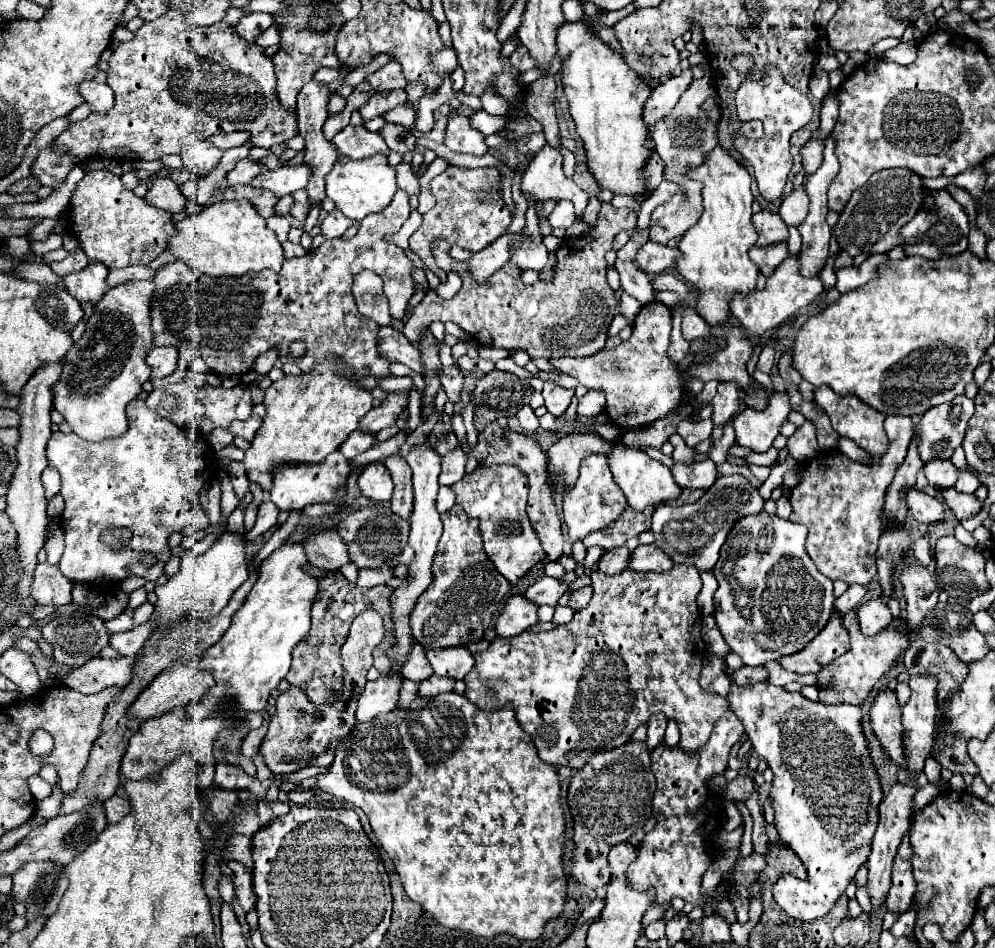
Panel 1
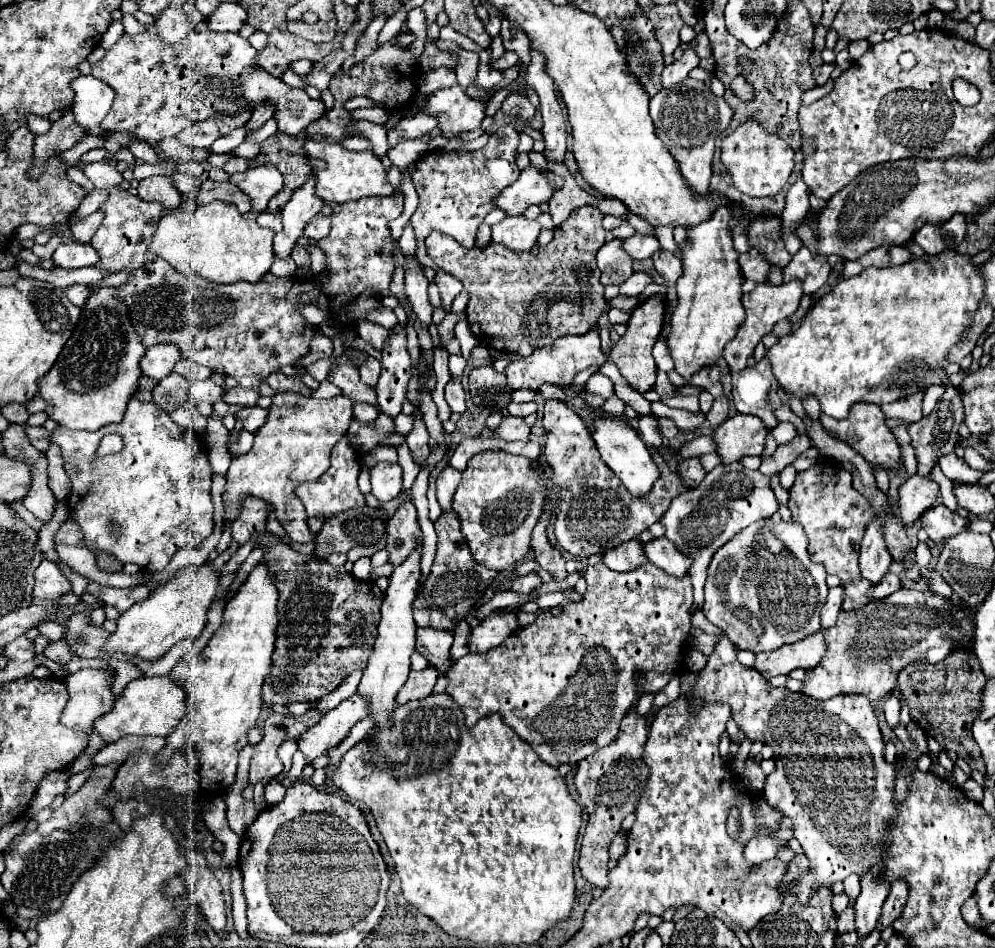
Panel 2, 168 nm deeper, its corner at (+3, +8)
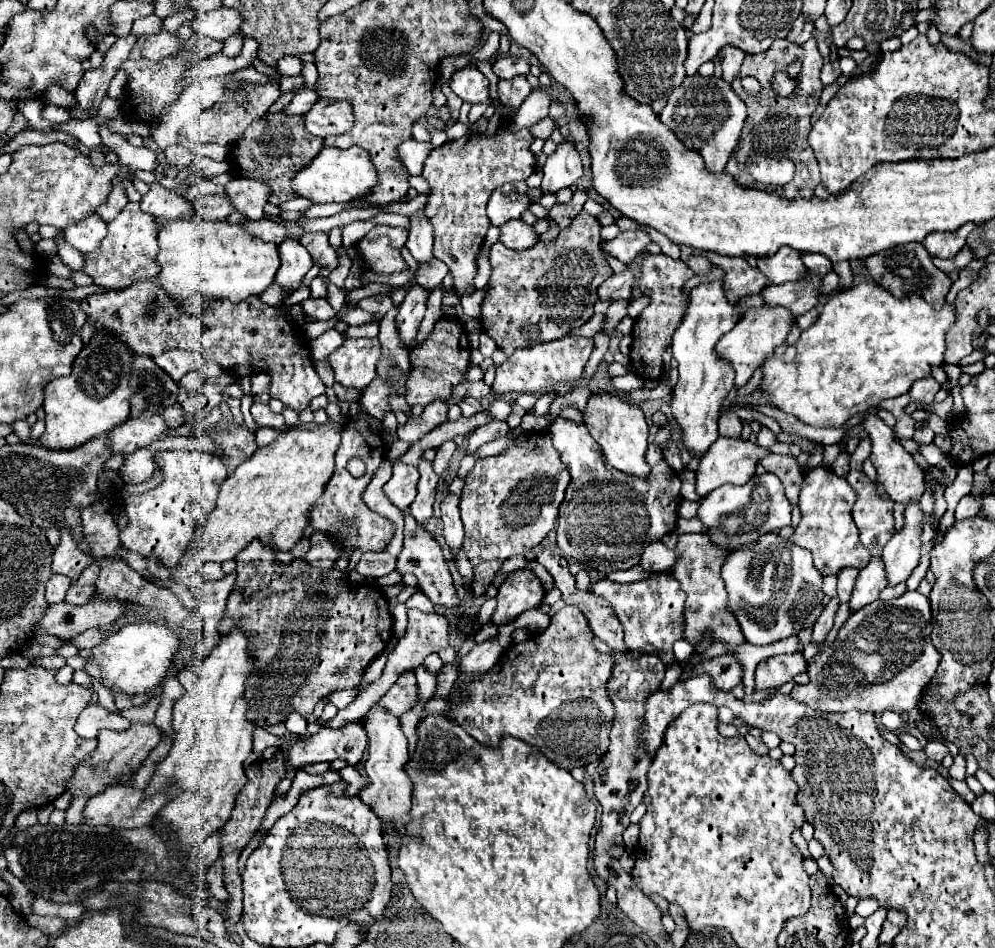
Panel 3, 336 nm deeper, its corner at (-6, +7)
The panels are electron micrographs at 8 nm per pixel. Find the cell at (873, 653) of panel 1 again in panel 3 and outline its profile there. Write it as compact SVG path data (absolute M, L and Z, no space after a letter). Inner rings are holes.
M907 591L891 601L877 599L865 605L861 611L855 611L839 629L833 645L825 647L819 655L809 659L807 673L811 681L807 685L795 685L791 697L821 713L843 713L849 709L873 711L877 715L883 711L911 711L917 707L923 687L931 681L941 661L941 653L931 643L931 631L931 605L929 599L919 591Z

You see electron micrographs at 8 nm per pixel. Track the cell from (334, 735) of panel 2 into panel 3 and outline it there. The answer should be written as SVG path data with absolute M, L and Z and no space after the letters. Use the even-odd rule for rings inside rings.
M353 721L341 729L329 729L323 725L309 739L297 741L287 751L287 761L301 769L305 763L315 761L333 761L345 759L349 765L355 765L363 759L367 745L365 729L361 729L361 721Z

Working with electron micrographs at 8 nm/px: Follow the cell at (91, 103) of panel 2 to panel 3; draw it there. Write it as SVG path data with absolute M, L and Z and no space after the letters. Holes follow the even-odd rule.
M105 125L99 127L99 135L101 135L101 139L103 139L103 145L117 153L121 165L125 165L125 167L129 167L129 169L135 169L135 171L137 171L137 169L155 171L155 167L157 167L157 163L155 163L157 155L155 155L151 149L147 149L147 147L133 147L123 135L113 133L113 131L111 131L109 127L105 127Z

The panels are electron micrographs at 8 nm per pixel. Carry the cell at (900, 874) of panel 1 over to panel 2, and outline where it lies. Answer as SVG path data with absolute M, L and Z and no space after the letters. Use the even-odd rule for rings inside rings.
M896 880L890 888L888 898L884 900L882 914L880 914L880 920L878 920L878 926L876 926L878 930L884 930L884 928L892 926L892 922L900 916L904 904L906 904L906 896L908 896L908 886L902 880Z

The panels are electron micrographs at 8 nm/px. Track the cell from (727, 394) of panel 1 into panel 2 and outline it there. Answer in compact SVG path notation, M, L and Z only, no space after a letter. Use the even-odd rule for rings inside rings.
M722 396L722 398L716 398L710 412L706 414L706 420L712 424L712 426L718 426L722 424L730 414L730 404L728 404L728 398Z

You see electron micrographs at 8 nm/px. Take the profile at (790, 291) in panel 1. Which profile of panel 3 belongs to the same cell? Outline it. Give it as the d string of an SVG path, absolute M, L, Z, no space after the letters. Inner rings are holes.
M761 305L761 307L751 307L745 313L745 317L719 339L717 353L721 353L721 357L733 365L737 387L743 387L751 379L753 371L765 363L767 355L773 353L777 345L785 343L785 337L791 333L793 327L795 327L795 317L789 309L779 305Z

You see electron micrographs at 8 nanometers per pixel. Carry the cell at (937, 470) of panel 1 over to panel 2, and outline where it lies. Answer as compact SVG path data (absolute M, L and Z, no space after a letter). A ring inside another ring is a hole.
M910 476L900 488L898 488L898 514L906 528L914 526L920 516L930 510L938 498L938 484L934 484L928 476Z

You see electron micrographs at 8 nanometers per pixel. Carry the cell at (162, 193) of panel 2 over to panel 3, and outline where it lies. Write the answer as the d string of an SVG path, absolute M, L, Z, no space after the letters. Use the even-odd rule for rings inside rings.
M153 183L147 191L147 195L143 195L141 209L163 221L185 219L185 217L191 217L191 213L193 213L191 203L185 197L161 187L159 183Z

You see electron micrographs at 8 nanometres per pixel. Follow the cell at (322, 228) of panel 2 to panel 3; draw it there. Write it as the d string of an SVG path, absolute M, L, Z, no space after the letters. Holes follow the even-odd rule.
M323 231L317 233L305 233L301 235L301 245L311 253L311 257L319 263L325 265L327 269L333 269L337 265L337 253L329 245L329 235Z

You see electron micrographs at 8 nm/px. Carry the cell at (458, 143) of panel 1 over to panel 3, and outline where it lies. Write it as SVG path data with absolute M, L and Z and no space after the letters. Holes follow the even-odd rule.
M465 67L453 75L451 91L471 105L483 103L489 99L489 81L475 67Z

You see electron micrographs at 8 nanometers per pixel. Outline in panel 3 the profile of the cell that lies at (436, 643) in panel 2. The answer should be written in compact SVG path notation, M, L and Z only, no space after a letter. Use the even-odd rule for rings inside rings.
M409 609L407 615L409 615L407 633L399 639L399 643L397 643L397 647L393 649L393 653L389 653L387 665L385 665L385 669L383 669L383 675L381 675L377 681L373 681L365 691L361 691L351 705L347 705L345 709L339 709L337 715L327 721L329 727L341 727L341 725L351 723L351 721L361 721L361 719L365 717L365 713L371 709L371 705L373 705L377 699L381 699L381 695L385 695L385 693L389 691L389 687L397 681L397 677L399 677L401 673L423 665L423 659L425 659L429 653L437 653L437 651L449 647L449 621L447 621L443 615L439 615L439 613L423 613L423 611L419 611L419 609Z

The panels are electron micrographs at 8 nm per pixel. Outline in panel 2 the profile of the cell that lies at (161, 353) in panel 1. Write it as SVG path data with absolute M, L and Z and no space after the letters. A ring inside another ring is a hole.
M156 344L156 346L146 350L144 358L140 360L140 368L142 368L142 374L146 374L146 376L150 376L154 380L162 380L168 374L172 374L174 364L178 360L180 360L178 346Z

